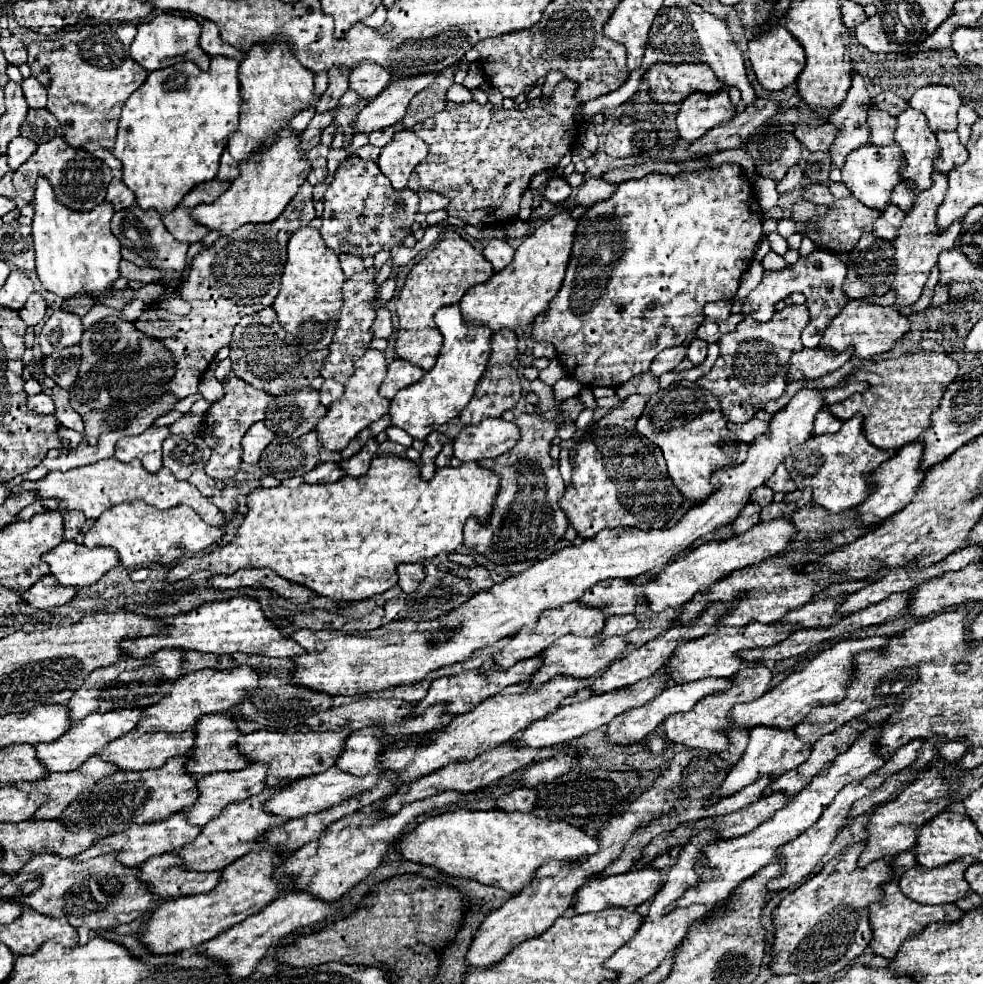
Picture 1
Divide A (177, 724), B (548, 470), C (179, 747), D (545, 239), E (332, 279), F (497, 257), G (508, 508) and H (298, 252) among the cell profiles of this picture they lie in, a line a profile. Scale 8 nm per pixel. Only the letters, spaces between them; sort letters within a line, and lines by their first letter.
A
B G
C
D
E H
F

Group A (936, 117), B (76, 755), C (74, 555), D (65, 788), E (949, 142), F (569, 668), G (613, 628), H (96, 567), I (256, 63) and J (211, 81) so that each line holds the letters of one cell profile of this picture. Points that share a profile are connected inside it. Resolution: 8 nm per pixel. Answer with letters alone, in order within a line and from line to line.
A
B
C H
D
E
F
G
I
J

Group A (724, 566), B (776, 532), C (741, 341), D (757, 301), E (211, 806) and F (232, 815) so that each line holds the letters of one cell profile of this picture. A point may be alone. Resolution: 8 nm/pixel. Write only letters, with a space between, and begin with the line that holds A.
A B
C
D
E
F

